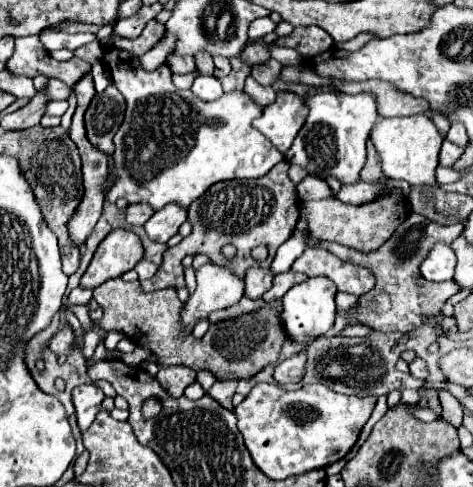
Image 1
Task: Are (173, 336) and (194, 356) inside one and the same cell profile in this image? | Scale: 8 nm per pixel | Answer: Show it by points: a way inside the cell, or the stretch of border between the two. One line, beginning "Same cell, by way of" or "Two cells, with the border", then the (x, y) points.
Same cell, by way of (181, 350)

